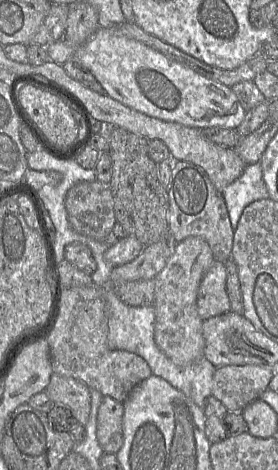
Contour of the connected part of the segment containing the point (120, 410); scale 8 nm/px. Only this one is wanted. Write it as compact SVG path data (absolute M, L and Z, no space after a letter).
M104 396L98 409L97 440L105 453L116 454L123 445L124 405Z

